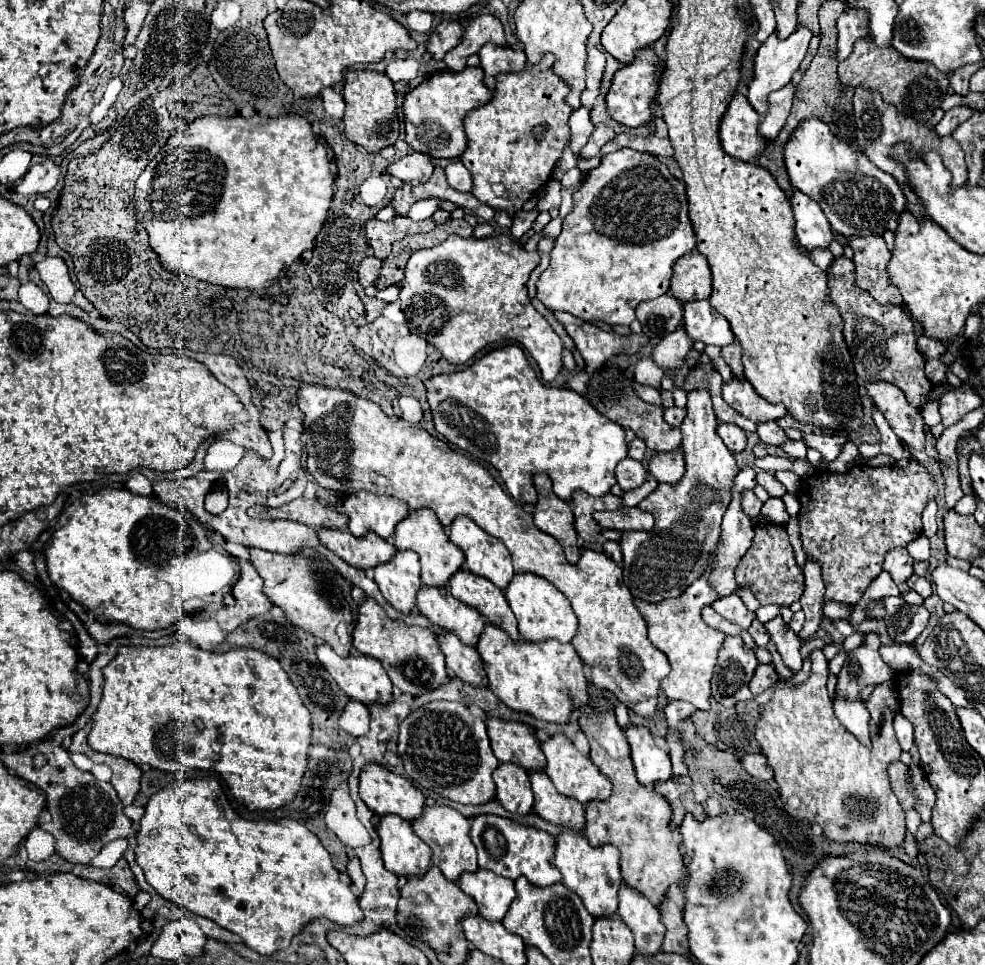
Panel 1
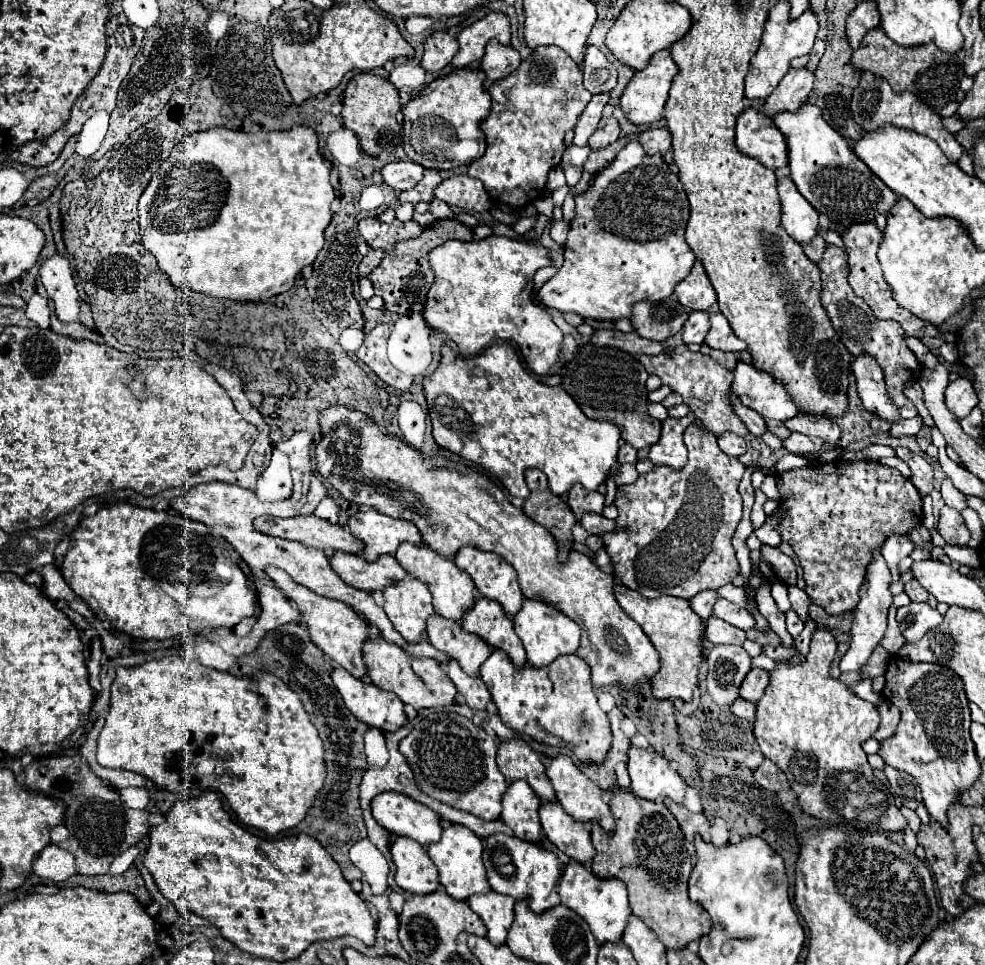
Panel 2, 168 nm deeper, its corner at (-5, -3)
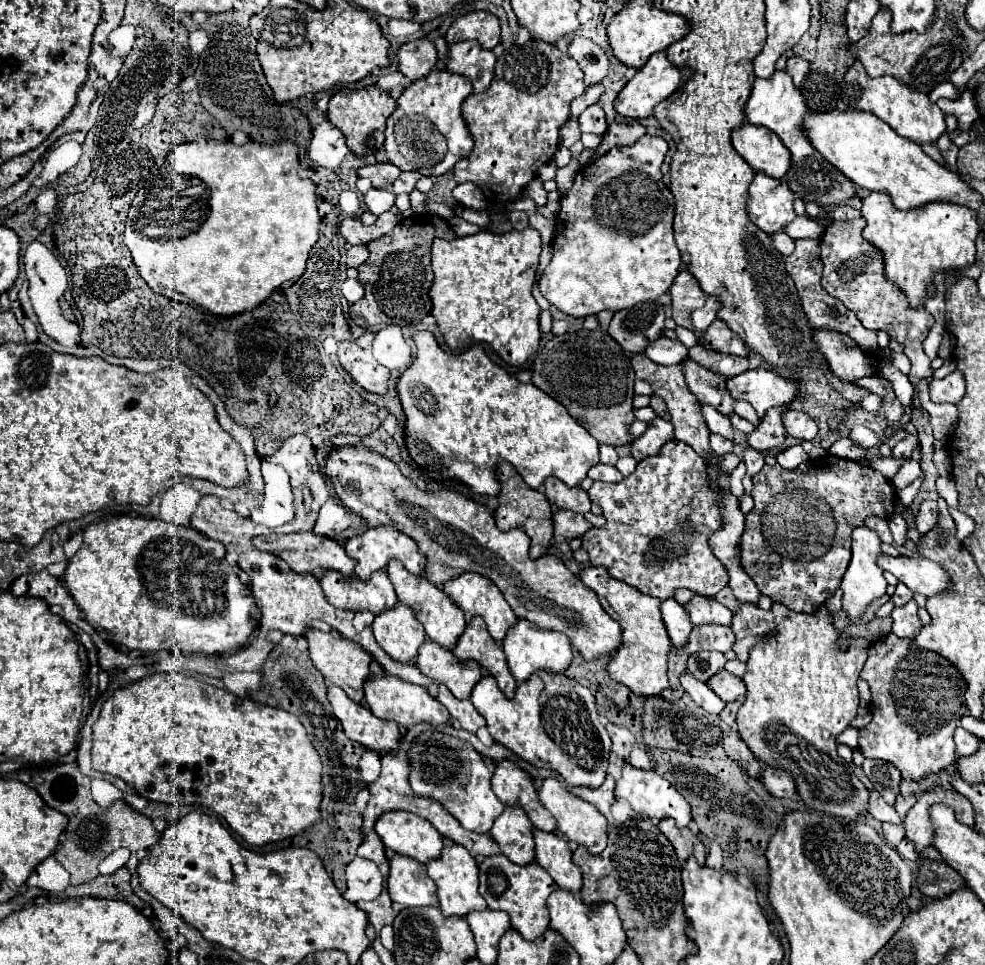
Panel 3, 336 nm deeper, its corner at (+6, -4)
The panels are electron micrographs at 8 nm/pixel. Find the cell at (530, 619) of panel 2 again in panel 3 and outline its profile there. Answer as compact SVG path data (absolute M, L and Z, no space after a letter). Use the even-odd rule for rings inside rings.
M518 620L518 624L506 634L502 648L504 648L506 660L508 660L510 674L518 682L526 682L536 670L562 674L562 672L566 672L566 668L572 662L572 646L570 646L568 636L564 636L562 632L554 632L554 630L542 630L528 620Z

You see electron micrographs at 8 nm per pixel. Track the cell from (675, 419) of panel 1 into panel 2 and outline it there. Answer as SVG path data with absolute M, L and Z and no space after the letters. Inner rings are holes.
M687 413L683 419L667 417L663 421L661 439L649 451L649 459L655 465L667 465L673 471L679 471L683 465L687 465L687 449L683 443L683 433L685 433L687 425L693 423L693 419L695 419L695 415Z

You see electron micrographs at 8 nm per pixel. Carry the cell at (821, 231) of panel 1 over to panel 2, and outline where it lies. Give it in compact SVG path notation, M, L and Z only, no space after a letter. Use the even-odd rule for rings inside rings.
M789 177L779 179L779 197L781 197L781 225L797 243L811 243L819 235L819 213L813 205L797 191L795 183Z

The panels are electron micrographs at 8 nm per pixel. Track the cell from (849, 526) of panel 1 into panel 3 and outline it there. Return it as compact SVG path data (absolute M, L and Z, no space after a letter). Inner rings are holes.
M838 456L812 458L794 470L784 470L778 464L772 468L764 466L756 476L752 476L752 482L754 508L746 514L746 532L740 542L744 550L742 568L762 594L772 598L772 602L784 604L792 612L812 612L840 588L840 580L850 564L850 534L856 526L864 524L872 514L882 518L890 518L894 514L896 494L890 480L870 466Z

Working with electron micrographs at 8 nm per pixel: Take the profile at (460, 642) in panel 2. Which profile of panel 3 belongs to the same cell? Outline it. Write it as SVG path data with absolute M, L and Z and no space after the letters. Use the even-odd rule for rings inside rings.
M426 640L418 648L418 670L438 684L444 684L458 700L470 698L476 682L482 678L482 670L476 662L460 662L450 650Z

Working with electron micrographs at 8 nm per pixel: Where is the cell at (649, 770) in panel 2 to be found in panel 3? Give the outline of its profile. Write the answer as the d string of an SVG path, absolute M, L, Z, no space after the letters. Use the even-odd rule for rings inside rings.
M626 764L622 768L622 776L616 780L616 788L614 794L618 798L628 800L628 804L632 806L632 810L642 816L652 820L652 824L658 824L664 818L674 818L676 824L680 828L686 828L688 822L692 820L692 812L690 812L690 804L680 796L680 792L668 782L664 780L660 774L656 774L654 770L638 770L630 764Z

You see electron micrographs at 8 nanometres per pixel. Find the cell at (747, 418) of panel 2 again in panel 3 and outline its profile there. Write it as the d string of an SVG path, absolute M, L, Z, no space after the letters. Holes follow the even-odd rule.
M686 358L682 364L684 368L684 380L690 388L690 392L706 404L712 404L716 410L720 410L722 414L730 416L734 410L734 398L730 396L730 392L724 388L726 386L726 376L712 372L708 368L704 368L702 364L694 362L692 358Z

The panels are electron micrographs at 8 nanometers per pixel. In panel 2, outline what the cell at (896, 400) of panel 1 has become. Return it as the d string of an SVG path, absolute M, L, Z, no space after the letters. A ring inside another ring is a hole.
M861 355L851 361L851 369L857 377L857 391L863 407L889 423L899 423L901 415L899 411L895 411L895 405L887 395L887 383L877 361L869 355Z

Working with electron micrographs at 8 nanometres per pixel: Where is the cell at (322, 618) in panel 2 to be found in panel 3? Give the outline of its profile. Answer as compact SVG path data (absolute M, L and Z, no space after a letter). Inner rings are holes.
M308 630L306 632L306 640L310 644L308 652L310 658L314 662L314 668L318 668L318 672L334 686L340 686L350 700L354 702L362 702L364 700L364 684L370 676L370 664L372 664L372 656L368 652L364 652L358 644L354 644L352 640L346 640L344 636L332 634L332 632L322 632L322 630Z

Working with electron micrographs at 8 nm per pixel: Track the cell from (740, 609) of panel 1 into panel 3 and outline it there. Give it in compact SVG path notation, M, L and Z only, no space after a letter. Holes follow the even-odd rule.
M692 596L686 604L684 610L690 616L690 622L694 626L700 624L724 624L730 626L732 622L732 612L722 606L720 602L716 602L714 598L706 598L706 596Z

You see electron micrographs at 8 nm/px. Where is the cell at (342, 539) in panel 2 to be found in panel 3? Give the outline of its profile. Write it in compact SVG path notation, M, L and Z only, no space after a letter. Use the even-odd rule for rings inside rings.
M296 532L296 534L274 534L268 540L264 538L254 538L252 544L260 550L260 552L268 552L274 556L280 556L294 572L298 574L316 574L316 572L326 572L326 570L336 570L340 574L344 574L346 578L352 578L354 574L354 560L346 556L344 546L340 546L336 540L332 538L324 538L318 536L314 532Z

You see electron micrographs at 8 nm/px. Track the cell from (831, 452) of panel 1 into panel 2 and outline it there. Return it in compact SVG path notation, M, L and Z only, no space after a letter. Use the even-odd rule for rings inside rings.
M791 433L785 441L783 441L785 449L789 453L797 453L797 455L807 455L807 453L819 453L825 445L823 439L817 437L807 437L801 433Z

